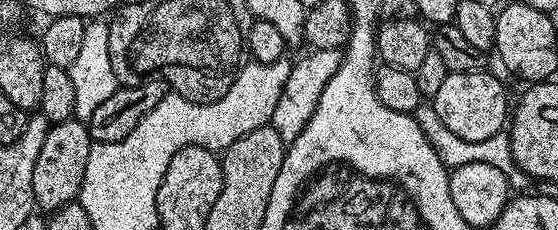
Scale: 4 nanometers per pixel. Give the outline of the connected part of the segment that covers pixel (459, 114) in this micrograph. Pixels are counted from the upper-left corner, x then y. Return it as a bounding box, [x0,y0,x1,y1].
[432,70,508,142]

